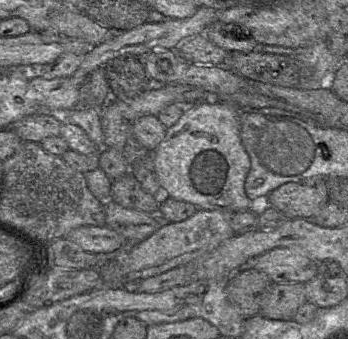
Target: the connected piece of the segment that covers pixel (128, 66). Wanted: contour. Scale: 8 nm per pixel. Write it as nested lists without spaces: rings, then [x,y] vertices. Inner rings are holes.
[[[135,55],[115,57],[103,69],[112,93],[120,100],[133,100],[142,93],[164,86],[152,79],[142,58]]]

